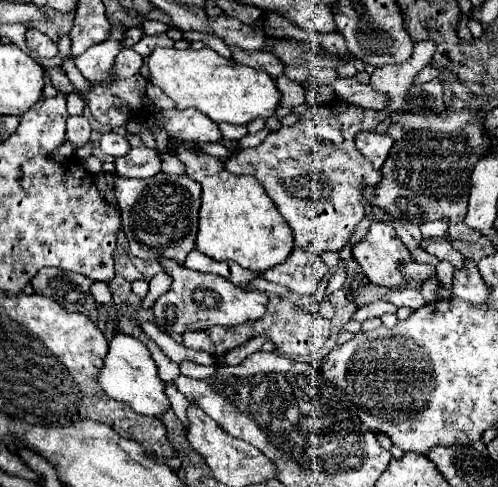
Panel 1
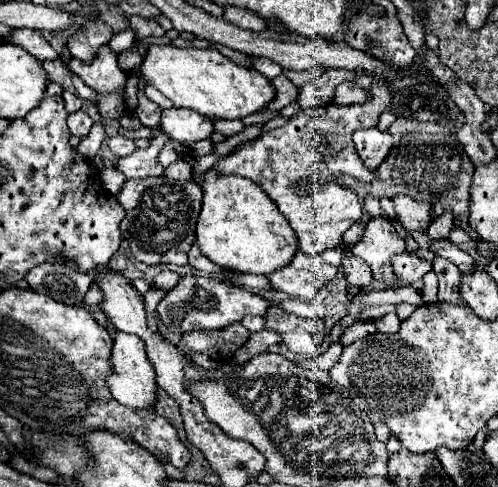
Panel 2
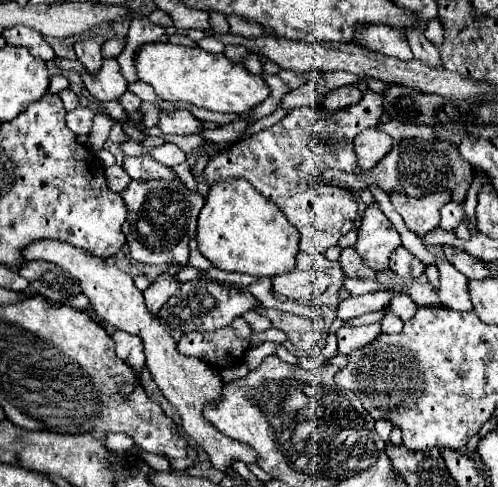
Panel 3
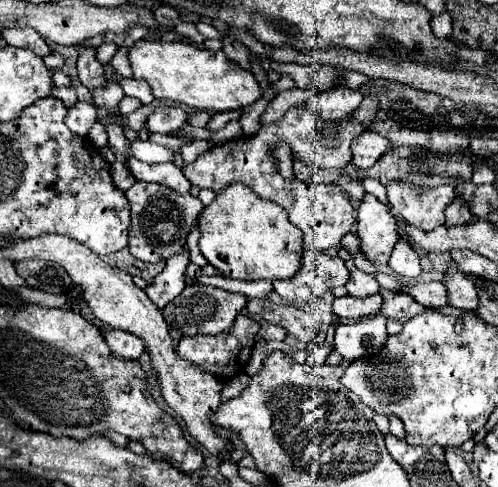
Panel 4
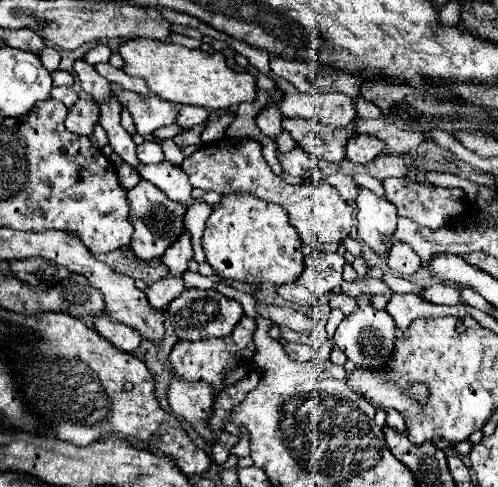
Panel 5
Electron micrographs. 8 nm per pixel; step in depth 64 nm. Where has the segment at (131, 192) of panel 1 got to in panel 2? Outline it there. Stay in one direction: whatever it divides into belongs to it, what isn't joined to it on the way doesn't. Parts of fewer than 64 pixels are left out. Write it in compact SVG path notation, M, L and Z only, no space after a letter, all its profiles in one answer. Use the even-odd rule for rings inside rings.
M168 176L126 180L116 198L126 210L120 230L130 242L130 250L136 260L144 264L188 264L188 250L194 244L196 220L202 206L200 186L196 186L192 180L180 182Z

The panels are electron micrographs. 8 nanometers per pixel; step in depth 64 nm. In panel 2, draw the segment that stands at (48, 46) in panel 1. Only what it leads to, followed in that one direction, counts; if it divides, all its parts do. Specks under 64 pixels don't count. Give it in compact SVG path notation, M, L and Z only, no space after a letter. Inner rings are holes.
M14 28L8 36L6 36L8 42L16 44L16 46L22 46L26 52L30 52L32 56L36 56L38 60L54 60L56 58L56 52L54 48L42 38L40 32L36 30L30 30L30 28Z

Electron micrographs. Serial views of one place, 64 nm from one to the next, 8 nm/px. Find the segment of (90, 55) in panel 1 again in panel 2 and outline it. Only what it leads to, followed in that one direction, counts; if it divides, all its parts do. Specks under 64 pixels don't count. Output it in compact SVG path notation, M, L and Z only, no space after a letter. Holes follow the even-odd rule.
M102 46L92 64L86 64L82 60L72 58L70 64L68 64L68 68L76 76L80 76L86 86L90 86L98 94L120 92L125 88L127 75L120 70L116 58L118 56L112 54L110 48Z

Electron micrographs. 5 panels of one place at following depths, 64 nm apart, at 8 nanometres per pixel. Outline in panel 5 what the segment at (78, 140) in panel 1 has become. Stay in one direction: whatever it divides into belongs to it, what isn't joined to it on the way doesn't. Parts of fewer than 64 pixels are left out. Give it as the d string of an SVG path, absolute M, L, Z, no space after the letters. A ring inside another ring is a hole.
M78 100L66 118L66 128L74 134L90 136L94 132L94 126L100 118L100 108L94 100Z

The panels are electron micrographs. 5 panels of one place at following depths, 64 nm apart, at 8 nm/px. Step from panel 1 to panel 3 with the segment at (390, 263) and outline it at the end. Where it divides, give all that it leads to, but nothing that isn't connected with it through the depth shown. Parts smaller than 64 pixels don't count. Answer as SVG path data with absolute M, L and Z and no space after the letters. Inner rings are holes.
M372 202L364 214L358 228L356 252L362 256L364 264L372 270L386 270L388 258L396 246L400 246L400 234L392 226L392 222L384 216L378 202Z

